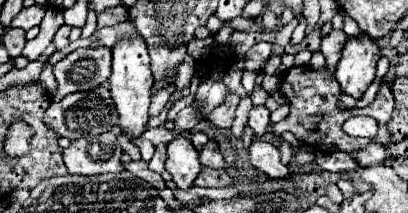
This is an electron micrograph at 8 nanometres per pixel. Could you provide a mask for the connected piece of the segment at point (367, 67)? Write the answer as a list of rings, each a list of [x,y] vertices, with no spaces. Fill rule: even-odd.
[[[368,35],[358,39],[348,39],[342,49],[342,59],[336,67],[336,79],[344,95],[362,99],[364,91],[376,77],[376,63],[380,59],[380,49]]]

